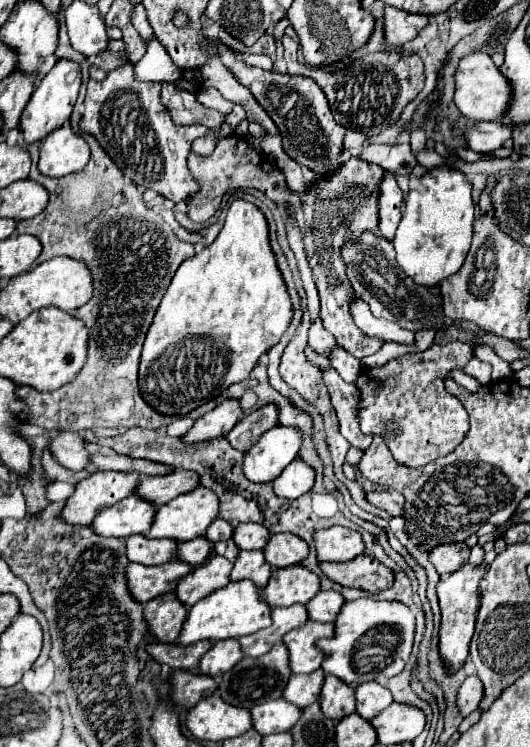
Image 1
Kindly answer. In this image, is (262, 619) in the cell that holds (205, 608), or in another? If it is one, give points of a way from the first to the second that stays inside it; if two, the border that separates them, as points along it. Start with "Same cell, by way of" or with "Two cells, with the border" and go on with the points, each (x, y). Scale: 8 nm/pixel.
Same cell, by way of (236, 616)

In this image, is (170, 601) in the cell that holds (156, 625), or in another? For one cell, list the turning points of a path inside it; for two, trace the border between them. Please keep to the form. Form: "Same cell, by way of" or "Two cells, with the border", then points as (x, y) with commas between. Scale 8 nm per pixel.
Same cell, by way of (161, 613)

